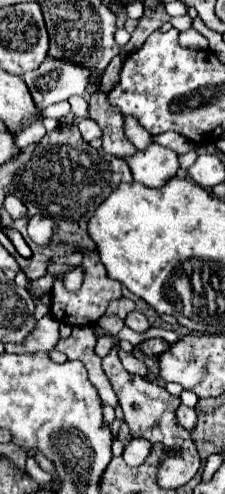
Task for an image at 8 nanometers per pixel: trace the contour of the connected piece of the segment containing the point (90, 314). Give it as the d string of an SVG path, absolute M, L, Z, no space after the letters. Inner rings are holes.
M80 249L84 254L84 260L80 264L80 268L84 270L84 282L82 286L76 290L76 292L70 292L64 288L62 284L62 273L55 275L54 283L52 284L52 304L50 304L50 314L58 320L58 322L64 322L64 324L70 324L70 326L94 326L96 320L106 312L108 308L108 302L110 300L118 300L122 296L122 286L108 278L106 272L104 272L104 266L100 264L100 258L96 254L96 250Z

